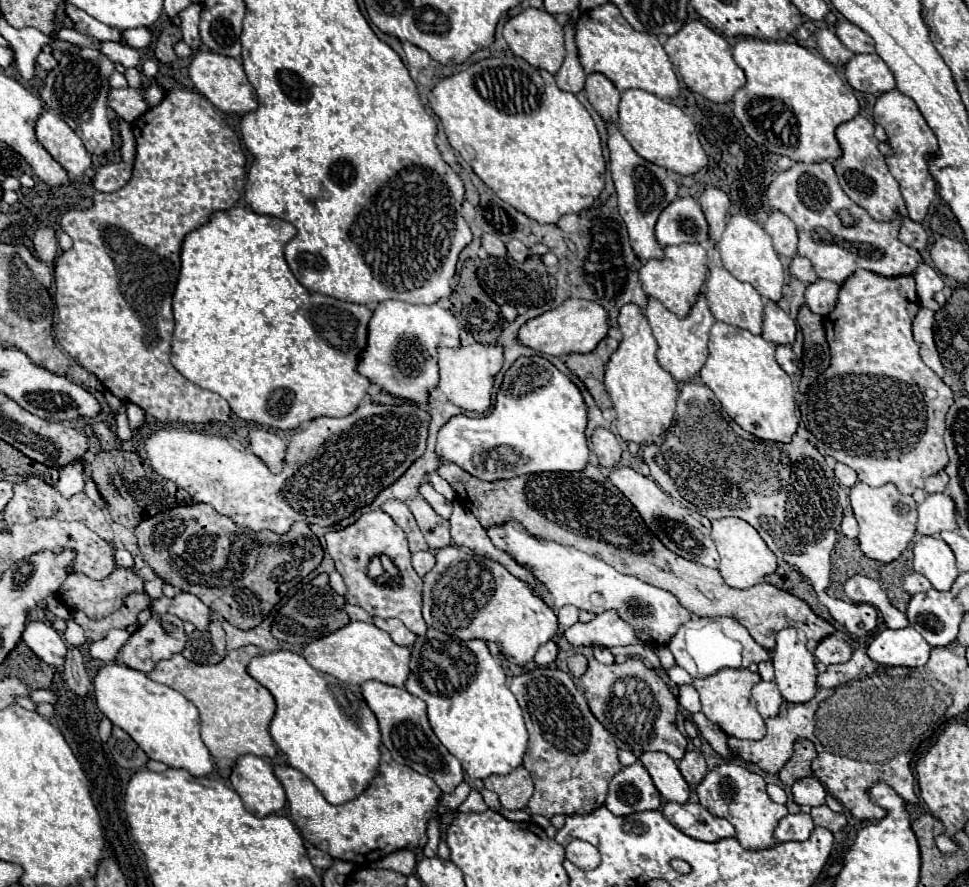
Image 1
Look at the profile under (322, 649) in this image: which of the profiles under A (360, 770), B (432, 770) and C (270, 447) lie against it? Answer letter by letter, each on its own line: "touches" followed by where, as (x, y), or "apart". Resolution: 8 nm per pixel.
A: touches (326, 672)
B: touches (382, 682)
C: apart

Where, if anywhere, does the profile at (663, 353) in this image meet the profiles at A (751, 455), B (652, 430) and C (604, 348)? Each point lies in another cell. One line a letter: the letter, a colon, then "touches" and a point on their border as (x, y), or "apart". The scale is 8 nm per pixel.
A: touches (687, 380)
B: touches (657, 348)
C: apart

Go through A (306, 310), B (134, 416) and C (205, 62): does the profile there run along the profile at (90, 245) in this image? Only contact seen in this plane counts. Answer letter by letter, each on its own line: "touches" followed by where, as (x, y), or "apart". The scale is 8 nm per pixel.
A: touches (174, 321)
B: touches (140, 406)
C: touches (209, 100)

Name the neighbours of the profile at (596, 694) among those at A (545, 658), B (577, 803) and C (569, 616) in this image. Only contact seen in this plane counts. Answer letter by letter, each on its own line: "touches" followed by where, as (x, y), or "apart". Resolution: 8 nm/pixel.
A: apart
B: touches (592, 711)
C: apart

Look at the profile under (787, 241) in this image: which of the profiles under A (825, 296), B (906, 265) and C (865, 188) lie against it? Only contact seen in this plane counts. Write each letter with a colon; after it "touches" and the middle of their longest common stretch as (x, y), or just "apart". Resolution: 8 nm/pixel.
A: apart
B: touches (792, 222)
C: apart

